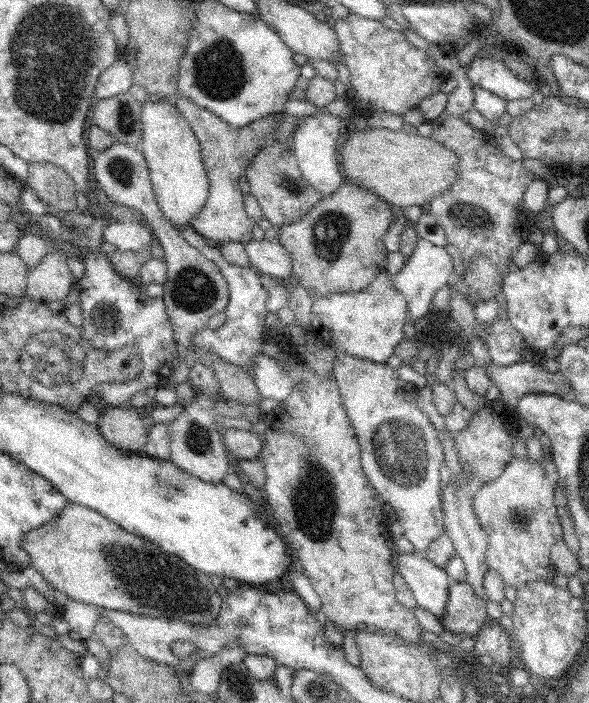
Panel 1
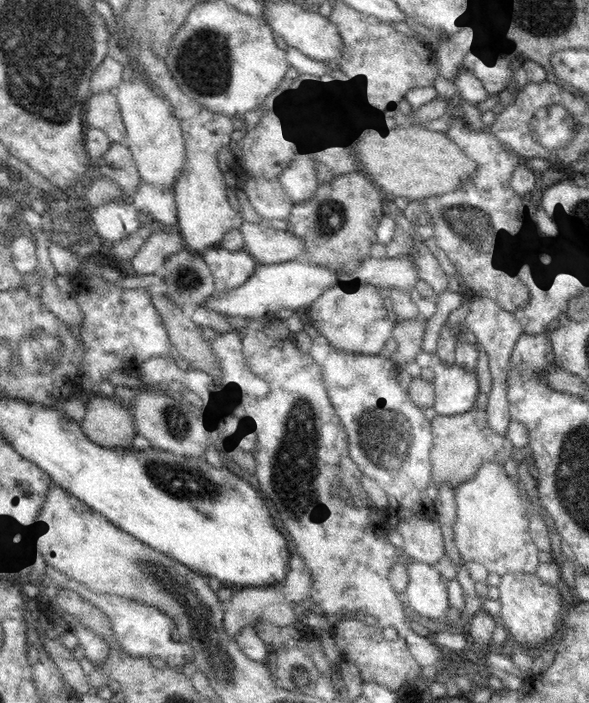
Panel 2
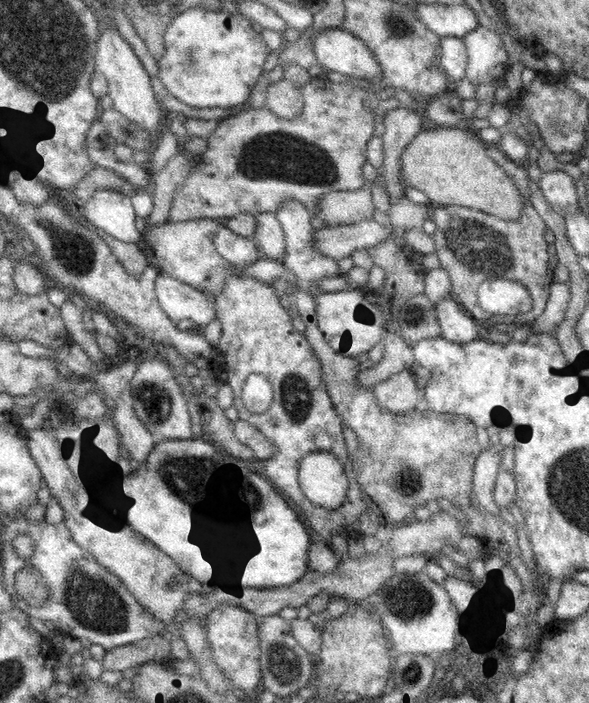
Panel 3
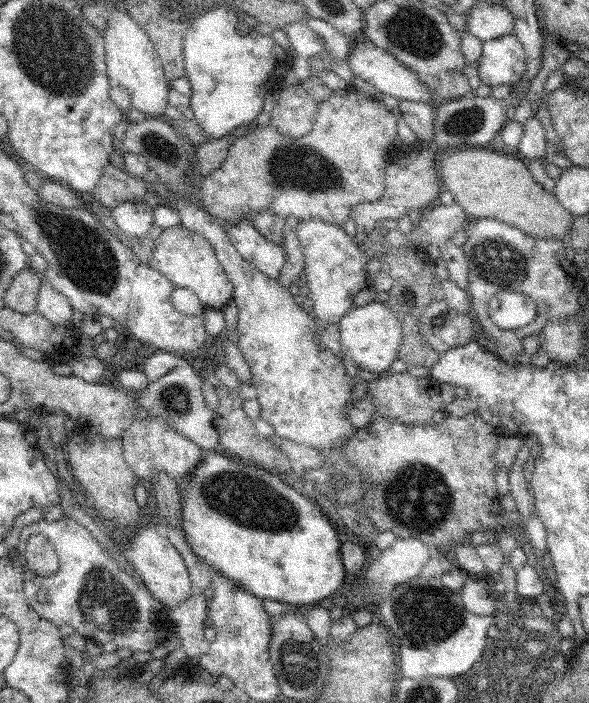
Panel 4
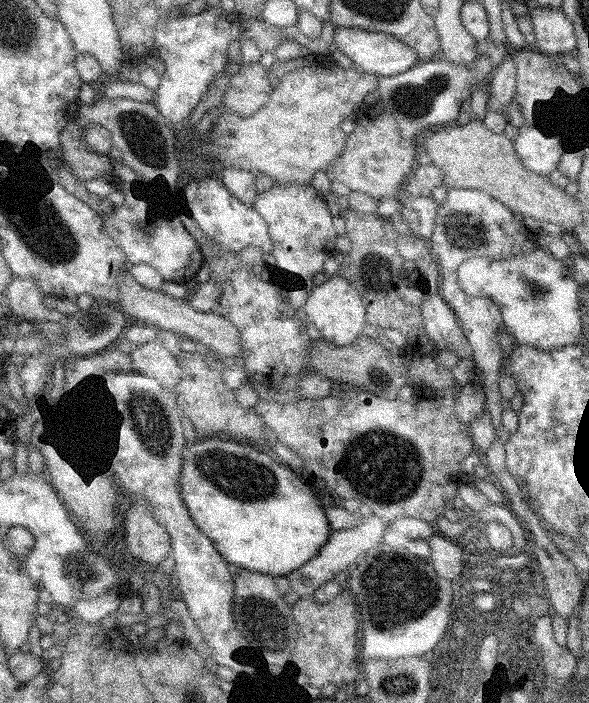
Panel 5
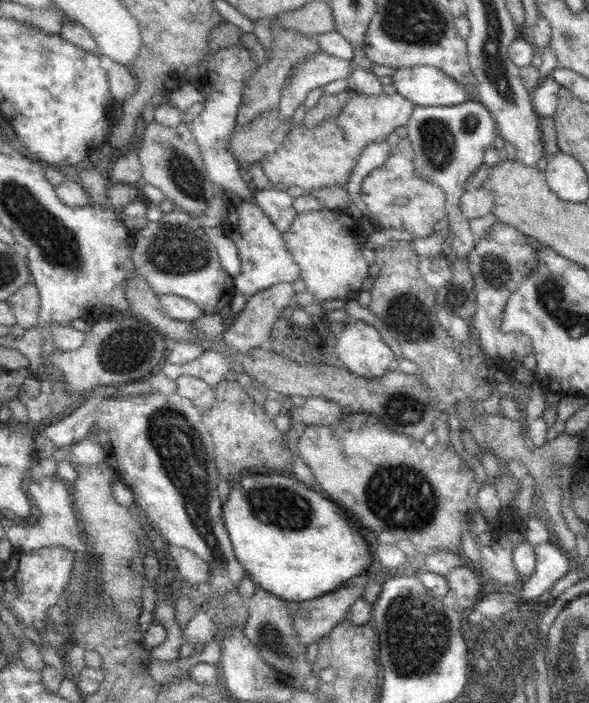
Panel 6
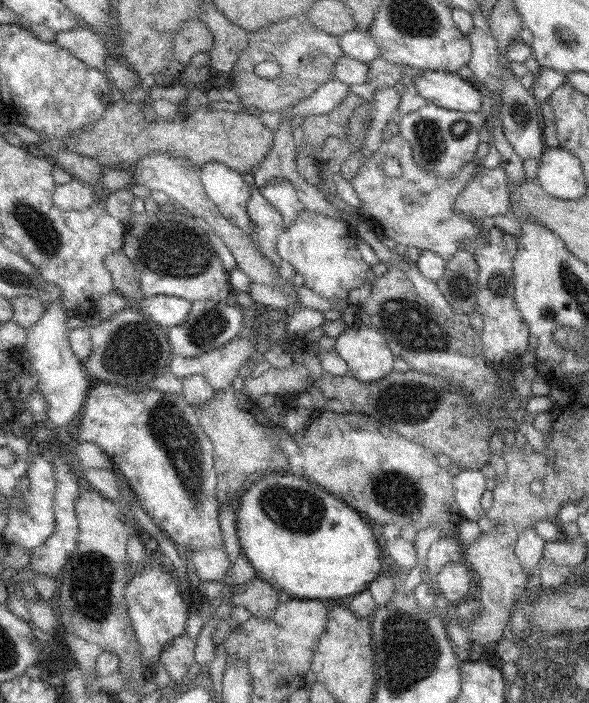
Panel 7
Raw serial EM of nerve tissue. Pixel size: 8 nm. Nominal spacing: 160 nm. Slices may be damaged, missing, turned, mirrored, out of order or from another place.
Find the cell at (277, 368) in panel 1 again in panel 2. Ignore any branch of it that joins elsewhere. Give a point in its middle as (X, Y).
(237, 375)

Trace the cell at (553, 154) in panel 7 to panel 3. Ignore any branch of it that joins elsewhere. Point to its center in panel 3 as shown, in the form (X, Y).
(558, 189)

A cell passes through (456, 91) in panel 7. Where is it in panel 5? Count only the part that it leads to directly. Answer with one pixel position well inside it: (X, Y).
(381, 54)

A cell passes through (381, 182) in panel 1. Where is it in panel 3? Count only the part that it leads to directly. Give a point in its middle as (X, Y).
(451, 166)

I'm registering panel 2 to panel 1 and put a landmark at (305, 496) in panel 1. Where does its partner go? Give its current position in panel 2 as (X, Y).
(293, 487)

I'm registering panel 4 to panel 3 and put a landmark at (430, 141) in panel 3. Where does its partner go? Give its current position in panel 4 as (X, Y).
(450, 151)

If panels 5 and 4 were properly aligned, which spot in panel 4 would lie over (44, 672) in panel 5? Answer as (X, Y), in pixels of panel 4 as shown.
(69, 698)

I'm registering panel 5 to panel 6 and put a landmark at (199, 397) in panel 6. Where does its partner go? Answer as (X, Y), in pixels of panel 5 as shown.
(169, 368)

